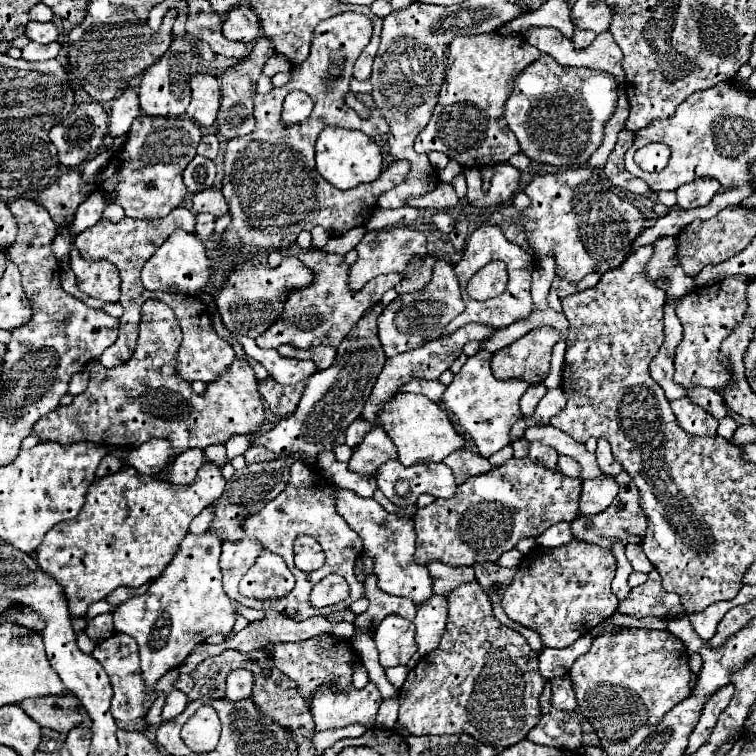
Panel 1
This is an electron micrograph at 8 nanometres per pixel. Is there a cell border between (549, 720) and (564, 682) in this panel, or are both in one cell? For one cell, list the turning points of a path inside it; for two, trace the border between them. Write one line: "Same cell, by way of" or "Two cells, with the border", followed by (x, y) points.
Two cells, with the border (548, 682), (551, 685), (552, 690), (552, 705), (556, 709), (562, 711), (575, 712)

